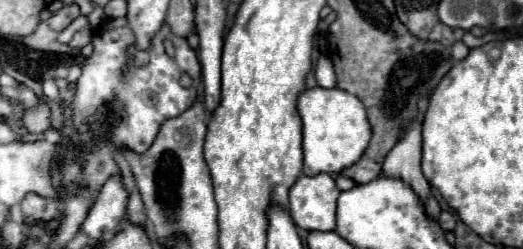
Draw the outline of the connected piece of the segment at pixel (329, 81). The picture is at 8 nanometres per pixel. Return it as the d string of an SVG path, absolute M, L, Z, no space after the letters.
M320 56L318 62L316 62L316 80L322 88L334 88L336 86L336 74L334 74L334 68L332 68L332 62L326 58L326 56Z

